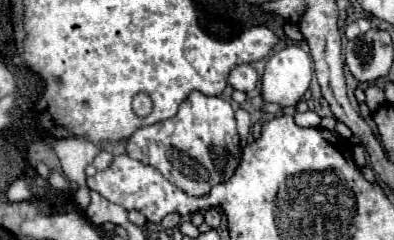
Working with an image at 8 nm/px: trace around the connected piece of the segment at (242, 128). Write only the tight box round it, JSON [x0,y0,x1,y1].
[235,108,251,148]

